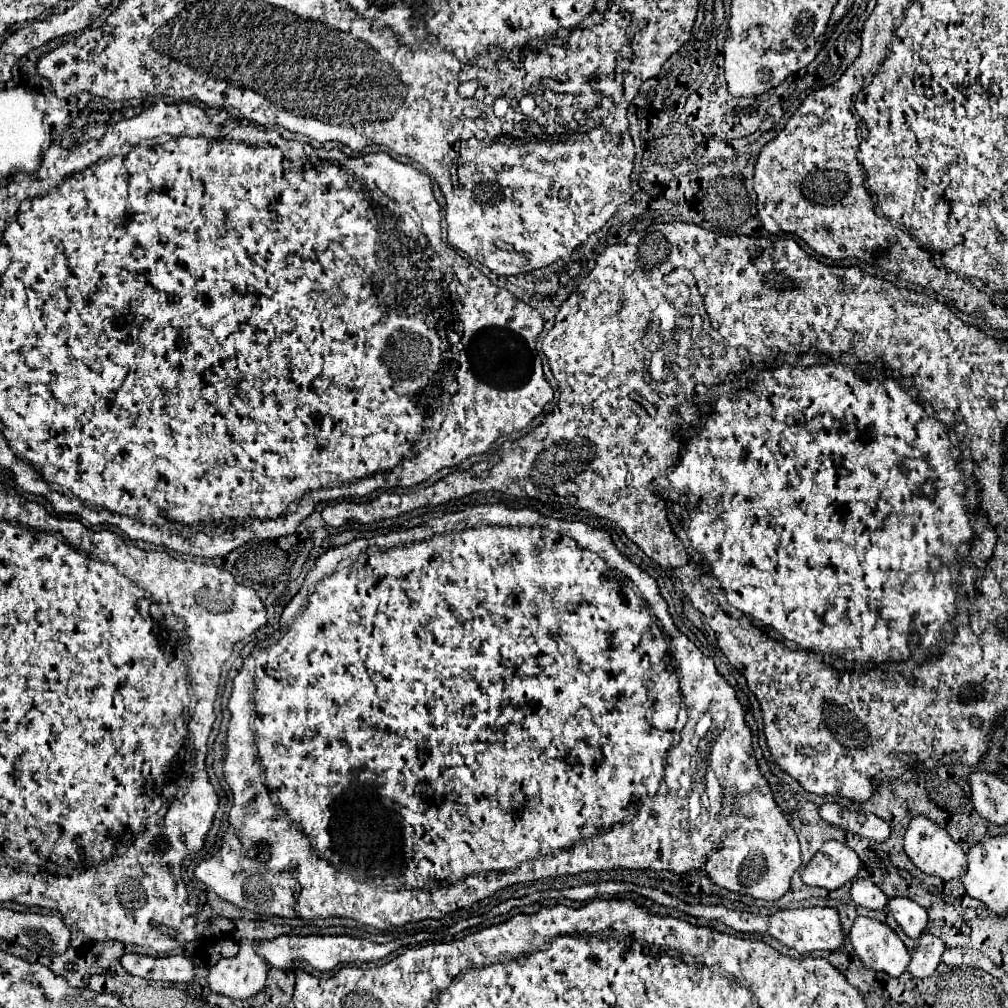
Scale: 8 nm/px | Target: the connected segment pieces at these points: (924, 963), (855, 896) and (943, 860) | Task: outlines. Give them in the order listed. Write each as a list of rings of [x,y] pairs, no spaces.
[[[929,931],[923,933],[919,939],[919,947],[913,953],[911,963],[907,967],[909,973],[913,977],[919,977],[919,979],[929,977],[937,969],[937,965],[941,963],[943,951],[945,951],[945,943],[937,935],[933,935]]]
[[[857,879],[851,885],[851,901],[869,909],[883,909],[887,905],[887,895],[869,879]]]
[[[917,815],[911,819],[911,823],[907,825],[905,831],[905,853],[909,855],[909,859],[927,875],[939,875],[945,881],[949,879],[957,879],[959,875],[963,875],[963,865],[967,863],[967,855],[965,851],[951,839],[951,835],[939,827],[935,821],[931,821],[925,815]]]

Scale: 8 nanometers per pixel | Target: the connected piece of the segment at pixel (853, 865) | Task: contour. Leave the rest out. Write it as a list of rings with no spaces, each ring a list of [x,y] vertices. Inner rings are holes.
[[[825,841],[813,859],[803,867],[801,879],[807,885],[839,889],[859,871],[859,857],[851,847],[839,841]]]

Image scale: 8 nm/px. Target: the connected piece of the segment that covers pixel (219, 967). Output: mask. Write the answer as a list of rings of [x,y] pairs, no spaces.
[[[247,943],[231,959],[221,959],[207,971],[211,991],[231,997],[249,999],[265,987],[267,963],[255,953],[253,945]]]

